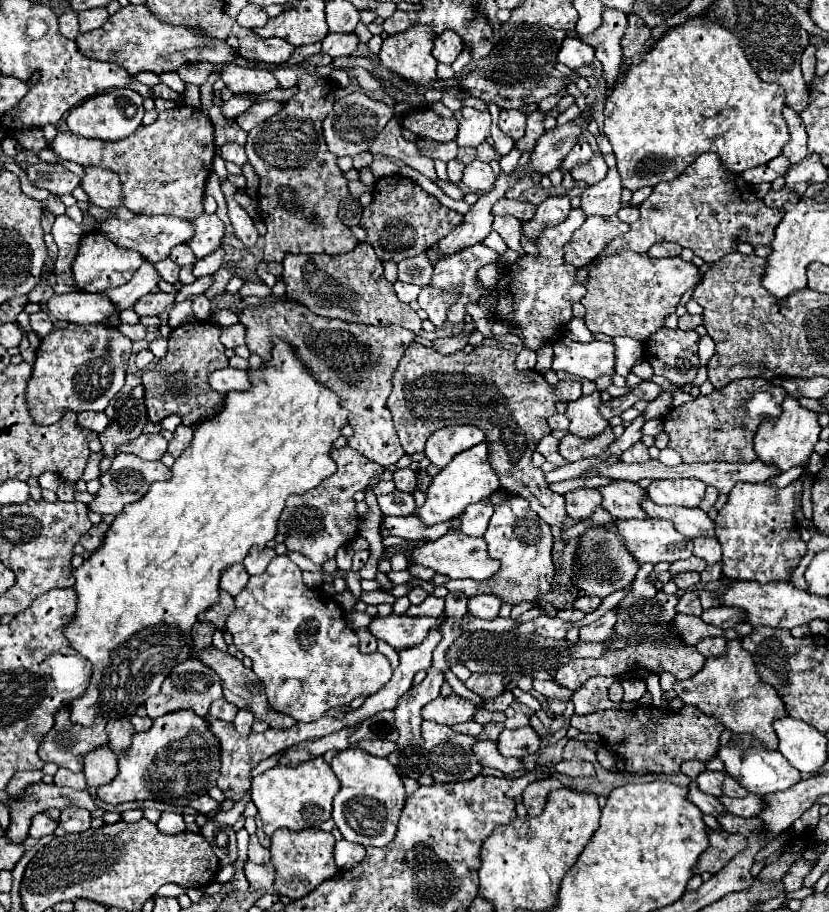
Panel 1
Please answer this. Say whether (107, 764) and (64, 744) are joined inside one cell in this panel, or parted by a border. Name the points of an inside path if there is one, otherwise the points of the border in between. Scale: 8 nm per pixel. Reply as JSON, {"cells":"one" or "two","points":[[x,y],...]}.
{"cells":"two","points":[[83,772],[84,760],[86,759],[86,756],[88,754],[91,754],[93,751],[98,750],[99,747],[108,746]]}

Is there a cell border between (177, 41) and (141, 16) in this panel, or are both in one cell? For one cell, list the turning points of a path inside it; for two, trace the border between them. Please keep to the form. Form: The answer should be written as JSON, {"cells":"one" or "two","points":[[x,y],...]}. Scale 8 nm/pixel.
{"cells":"one","points":[[160,29]]}

